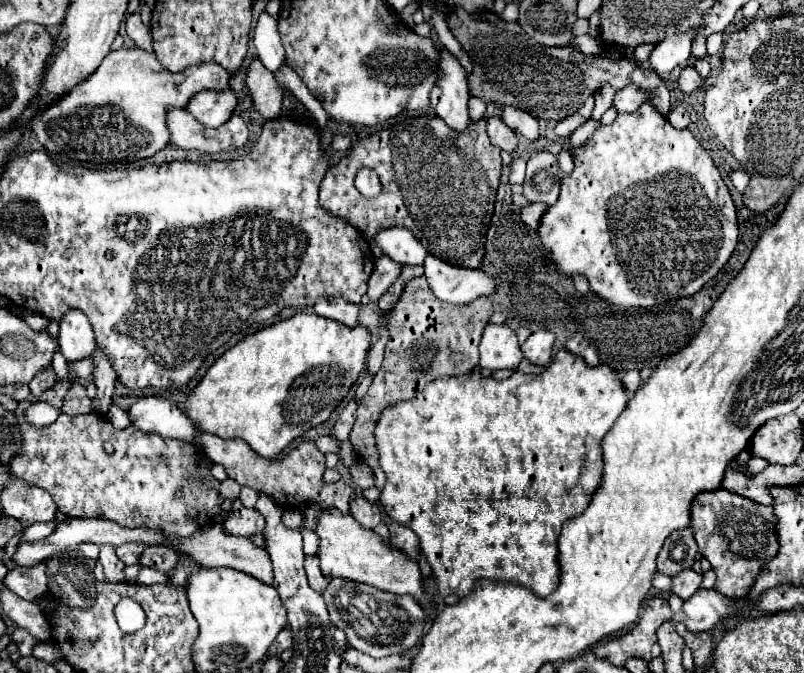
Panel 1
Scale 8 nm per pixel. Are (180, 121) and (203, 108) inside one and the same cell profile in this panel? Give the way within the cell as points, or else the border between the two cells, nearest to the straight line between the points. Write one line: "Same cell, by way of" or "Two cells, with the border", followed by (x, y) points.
Two cells, with the border (186, 110), (204, 126), (209, 126), (210, 128), (218, 128), (226, 124), (238, 112)

